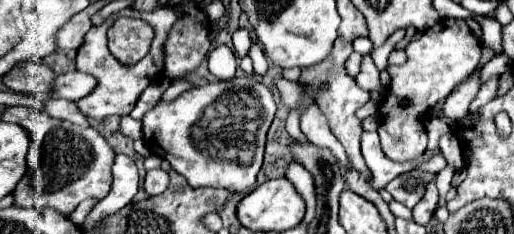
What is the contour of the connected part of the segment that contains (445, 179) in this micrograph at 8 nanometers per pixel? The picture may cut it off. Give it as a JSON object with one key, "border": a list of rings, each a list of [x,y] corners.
{"border":[[[444,167],[444,169],[436,175],[436,187],[438,187],[438,191],[440,191],[440,201],[438,201],[436,209],[440,209],[440,207],[446,205],[446,193],[448,193],[448,189],[450,189],[452,177],[454,177],[454,169],[452,169],[452,167]]]}

